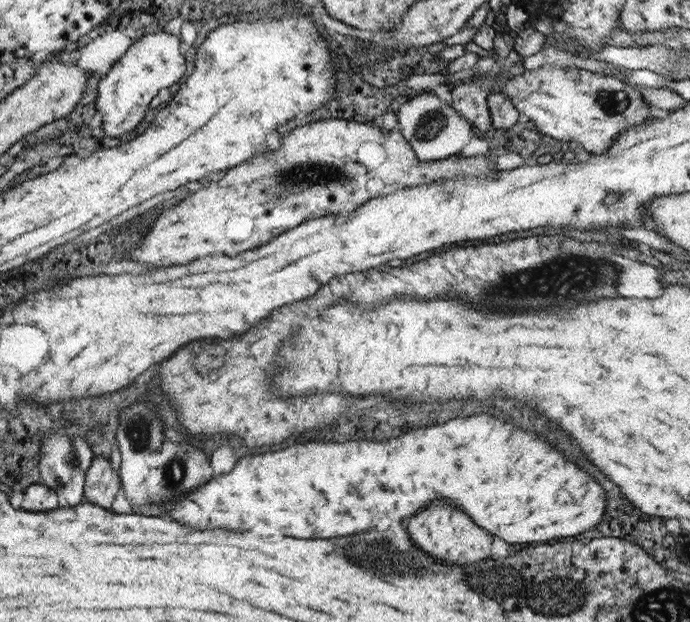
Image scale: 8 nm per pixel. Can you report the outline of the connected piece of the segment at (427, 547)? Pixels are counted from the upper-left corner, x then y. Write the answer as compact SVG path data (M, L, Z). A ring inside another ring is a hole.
M433 499L428 503L421 512L417 512L405 522L407 534L416 547L447 564L467 566L490 558L491 534L489 532L475 526L469 516L465 516L461 510L455 510L449 501L445 502L445 499Z

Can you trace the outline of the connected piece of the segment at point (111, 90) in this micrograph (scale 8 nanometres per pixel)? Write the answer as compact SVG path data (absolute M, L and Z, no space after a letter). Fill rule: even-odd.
M157 33L145 34L134 41L129 48L108 68L97 83L96 112L101 114L102 136L126 137L144 118L150 101L162 88L169 88L184 76L183 46L179 35Z

